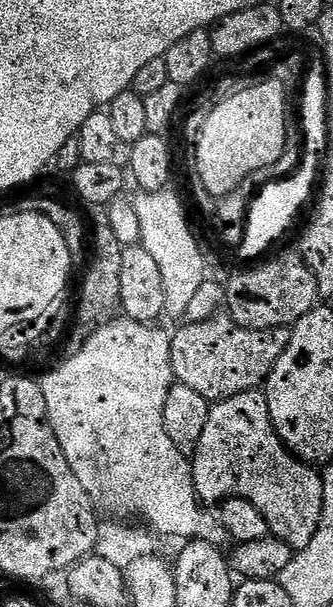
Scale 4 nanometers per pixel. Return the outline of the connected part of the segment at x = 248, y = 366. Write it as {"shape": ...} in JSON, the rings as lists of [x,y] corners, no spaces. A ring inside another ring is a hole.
{"shape":[[[214,315],[206,321],[185,323],[181,327],[171,337],[173,376],[180,384],[191,387],[191,391],[199,391],[210,403],[260,390],[279,355],[283,355],[290,335],[288,328],[241,329],[225,315]]]}

